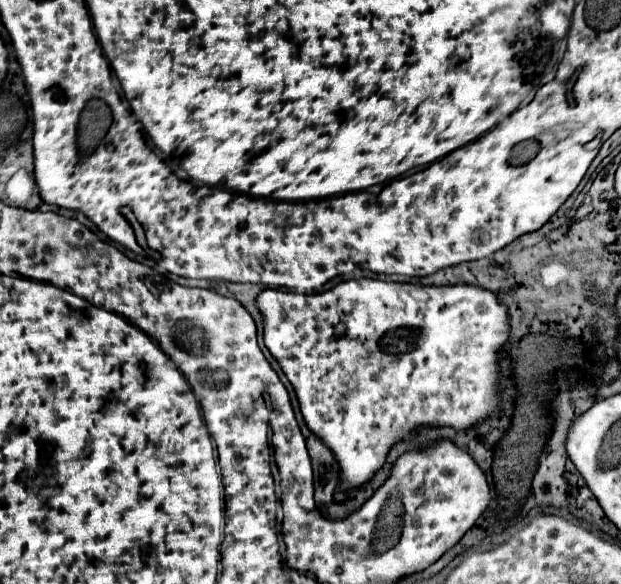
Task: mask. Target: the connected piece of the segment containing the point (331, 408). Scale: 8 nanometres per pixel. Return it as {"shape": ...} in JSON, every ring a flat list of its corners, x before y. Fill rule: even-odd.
{"shape":[[348,279,332,287,330,291,318,295,300,295,290,291,276,291,266,289,258,295,258,309,264,317,264,343,268,351,278,359,284,375,294,385,300,411,304,421,312,433,316,433,334,453,340,465,342,487,336,491,334,499,344,501,344,487,360,487,372,479,374,471,378,471,384,461,388,449,400,441,402,437,410,435,420,425,448,425,452,429,466,429,476,425,478,421,486,419,488,415,498,411,498,351,508,339,508,311,496,299,492,291,472,287,472,285,454,285,454,287,424,287,424,285,410,285,410,283,392,283,392,281,378,281,378,279]]}

